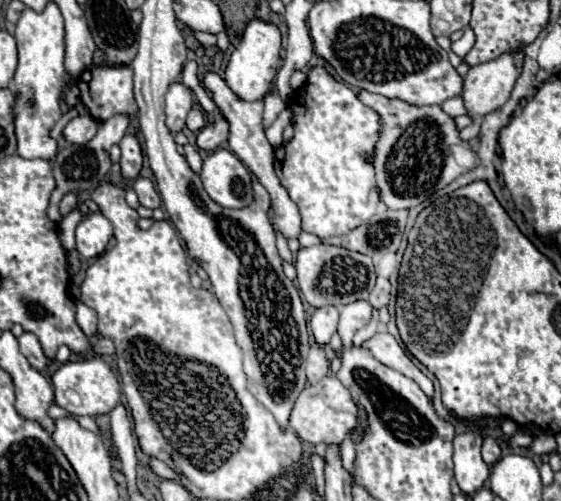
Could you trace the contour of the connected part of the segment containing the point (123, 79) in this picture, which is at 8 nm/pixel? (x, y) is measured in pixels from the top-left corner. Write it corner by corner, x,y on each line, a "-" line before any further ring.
92,65
82,71
78,79
78,89
80,89
80,101
96,121
108,121
108,117
114,117
120,113
128,113
132,121
138,113
134,93
132,93
132,69
128,65
124,67

